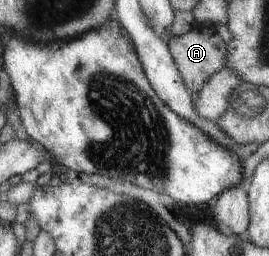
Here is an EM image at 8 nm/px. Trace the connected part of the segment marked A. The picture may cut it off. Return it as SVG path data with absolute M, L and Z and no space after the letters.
M193 25L185 34L169 37L167 46L182 76L186 90L193 96L199 92L199 89L214 72L221 71L225 66L225 44L214 28L201 27L201 30L197 30L197 26Z

